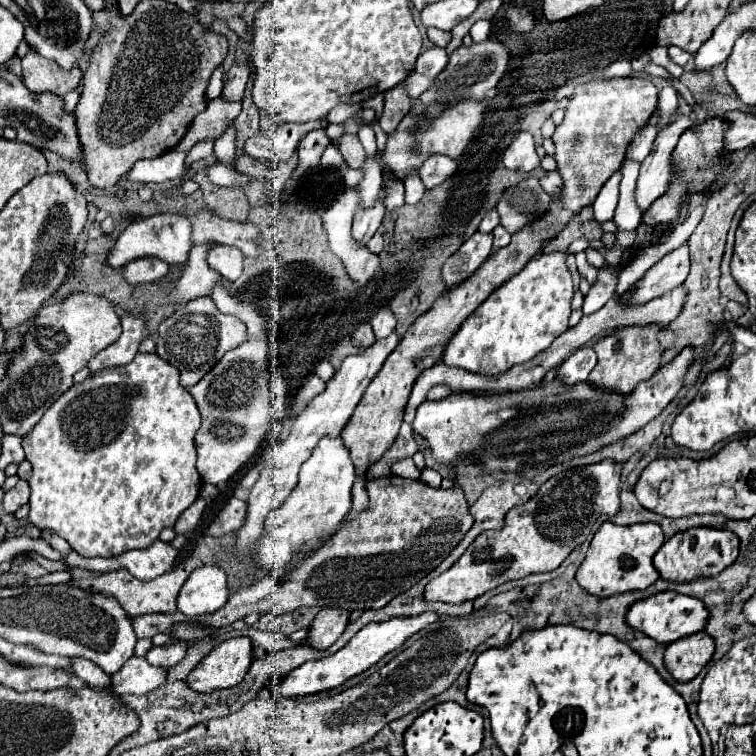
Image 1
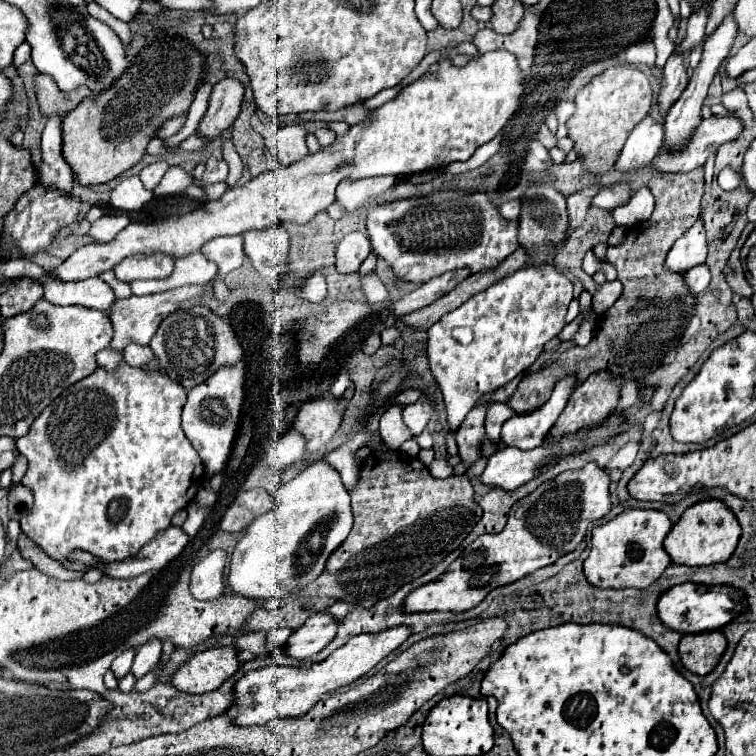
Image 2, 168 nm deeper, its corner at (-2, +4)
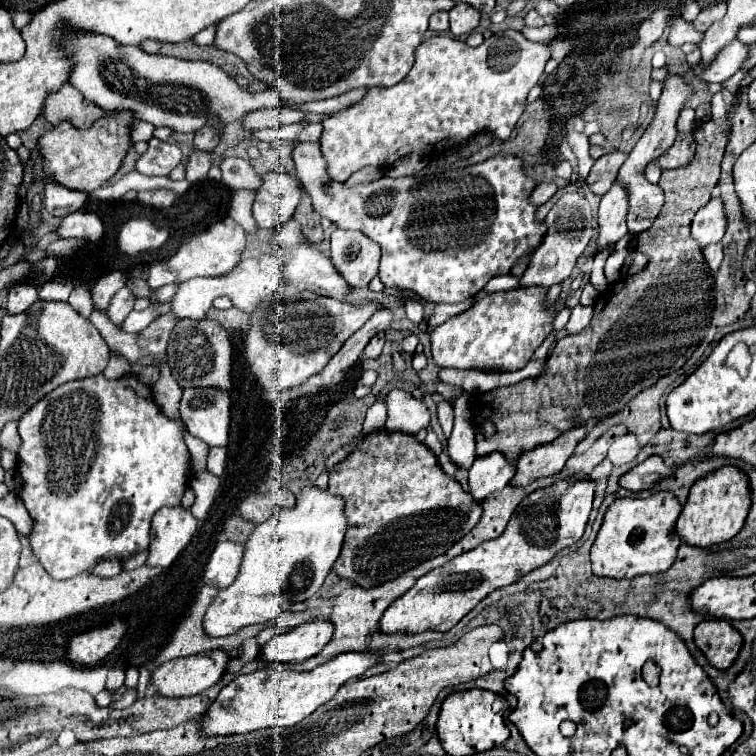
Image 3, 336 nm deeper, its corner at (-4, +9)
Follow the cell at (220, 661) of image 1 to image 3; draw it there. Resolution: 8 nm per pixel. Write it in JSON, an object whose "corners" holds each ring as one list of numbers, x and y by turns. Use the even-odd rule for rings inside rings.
{"corners":[[225,650,199,652,189,658,175,658,153,670,153,684,161,696,195,696,221,680,227,670]]}

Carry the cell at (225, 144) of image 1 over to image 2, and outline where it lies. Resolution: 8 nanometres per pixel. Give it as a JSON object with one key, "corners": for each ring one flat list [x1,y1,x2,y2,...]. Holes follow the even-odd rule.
{"corners":[[194,133,181,142,180,148,185,151,195,152,201,149,205,149,205,147,207,147,209,144,210,141,208,139,203,139]]}

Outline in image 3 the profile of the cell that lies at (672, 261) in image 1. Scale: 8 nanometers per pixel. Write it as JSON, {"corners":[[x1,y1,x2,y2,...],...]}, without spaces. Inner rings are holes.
{"corners":[[711,200,693,218,691,224,691,238,705,248,707,244,719,242,721,236,725,234,725,212,721,200]]}

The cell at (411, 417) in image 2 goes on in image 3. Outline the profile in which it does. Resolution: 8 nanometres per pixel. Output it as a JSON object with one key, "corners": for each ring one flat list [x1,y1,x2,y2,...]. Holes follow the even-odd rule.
{"corners":[[391,390,387,394,387,424,385,428,391,432,417,434,419,430,429,426,429,410,425,402,413,398,409,392]]}

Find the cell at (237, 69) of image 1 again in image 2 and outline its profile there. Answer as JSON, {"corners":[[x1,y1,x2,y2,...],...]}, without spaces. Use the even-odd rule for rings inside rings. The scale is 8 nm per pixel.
{"corners":[[227,77,217,85,213,85,209,107,197,127,197,135,209,141,217,139,237,119,241,101,243,101,243,85,237,79]]}

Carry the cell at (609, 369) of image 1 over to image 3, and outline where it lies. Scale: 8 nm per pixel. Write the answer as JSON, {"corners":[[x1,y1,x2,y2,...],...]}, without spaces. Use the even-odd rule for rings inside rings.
{"corners":[[575,424,567,432,559,434,553,442,539,444,533,450,523,452,519,456,517,476,513,476,513,486,529,486,537,478,557,474,585,436,587,424]]}

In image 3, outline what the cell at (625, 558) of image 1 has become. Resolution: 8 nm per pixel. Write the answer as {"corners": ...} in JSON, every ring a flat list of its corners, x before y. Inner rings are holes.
{"corners":[[659,492,647,500,621,498,605,512,601,530,591,548,591,564,595,576,609,576,615,580,635,578,643,574,659,574,671,568,677,556,679,540,673,536,675,520,681,512,681,504,675,494]]}

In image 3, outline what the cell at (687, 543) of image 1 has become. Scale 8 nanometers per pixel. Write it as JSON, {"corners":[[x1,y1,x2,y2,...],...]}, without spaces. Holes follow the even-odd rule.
{"corners":[[723,466,717,470,717,474,709,474,693,484,673,534,681,542,697,548,711,548,711,546,723,544,743,528,749,506,751,506,751,500,749,500,747,476,733,466]]}

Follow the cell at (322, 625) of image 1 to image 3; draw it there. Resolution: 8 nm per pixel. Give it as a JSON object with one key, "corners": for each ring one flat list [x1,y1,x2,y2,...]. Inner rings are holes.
{"corners":[[309,620,285,634,271,638,261,654,269,662,303,662,317,656,333,636,333,624,329,620]]}

